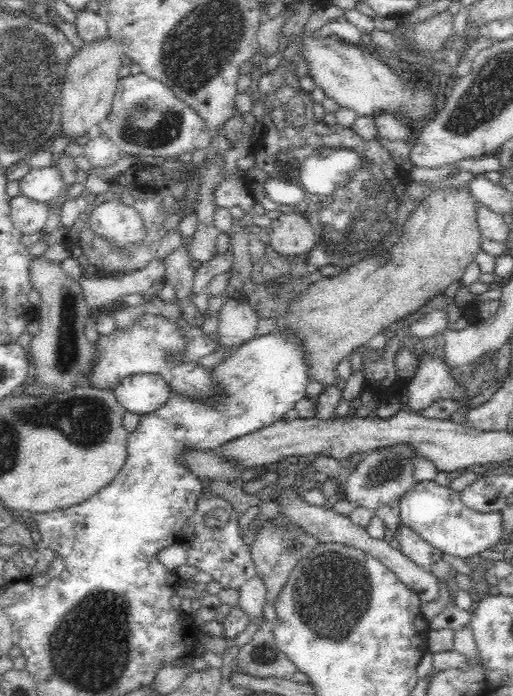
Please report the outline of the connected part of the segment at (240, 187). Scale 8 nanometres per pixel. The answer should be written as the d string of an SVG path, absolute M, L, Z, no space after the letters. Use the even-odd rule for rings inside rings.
M228 176L216 186L214 203L217 208L230 209L232 206L240 206L243 211L252 210L254 206L254 200L243 179Z

